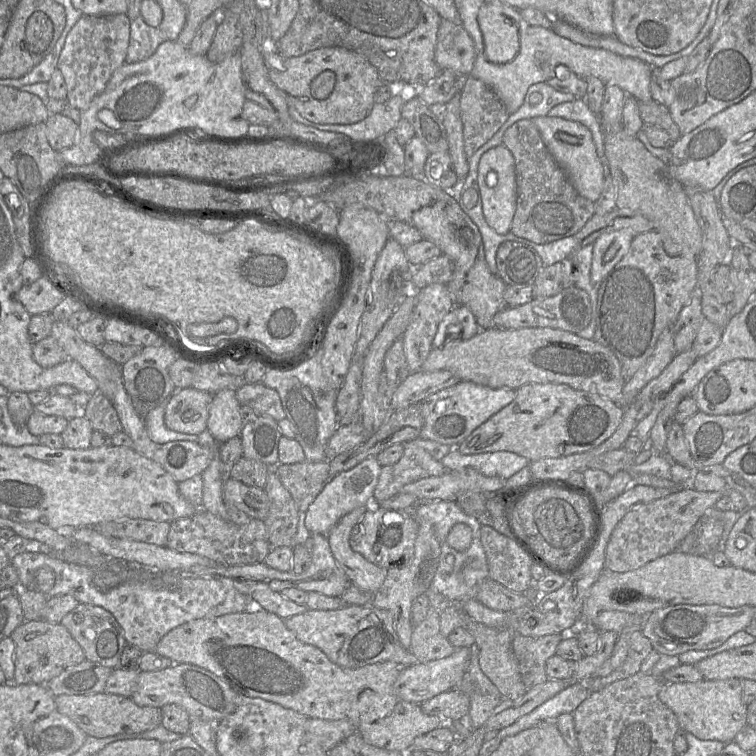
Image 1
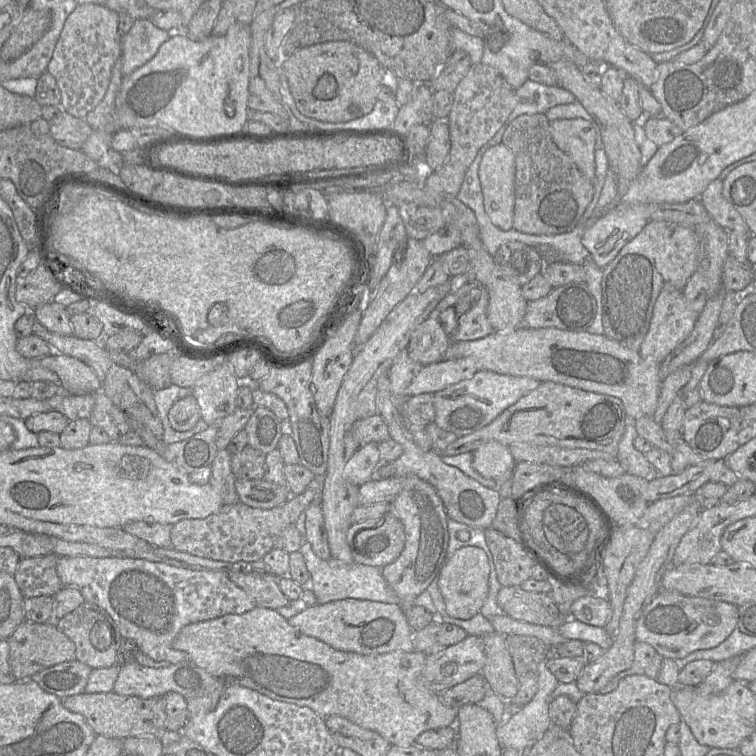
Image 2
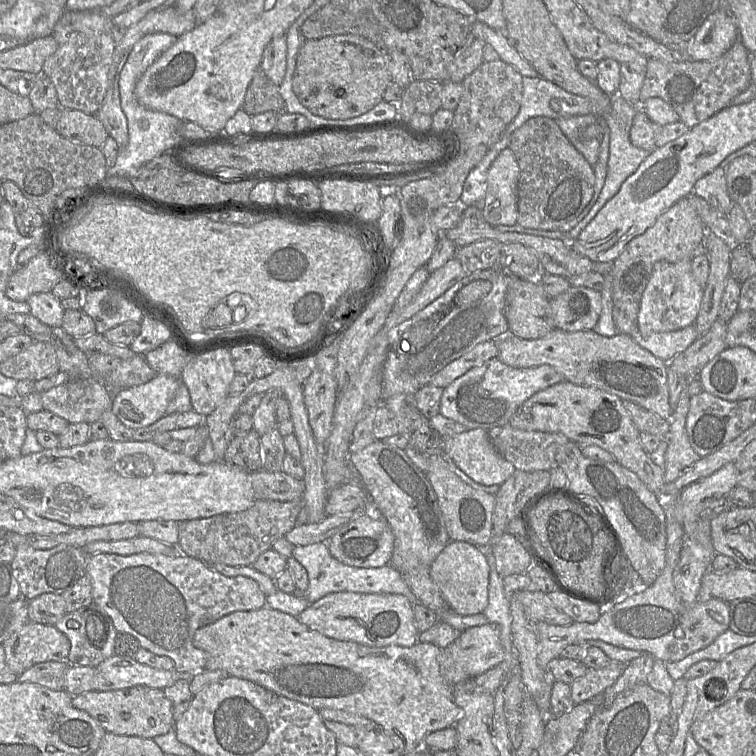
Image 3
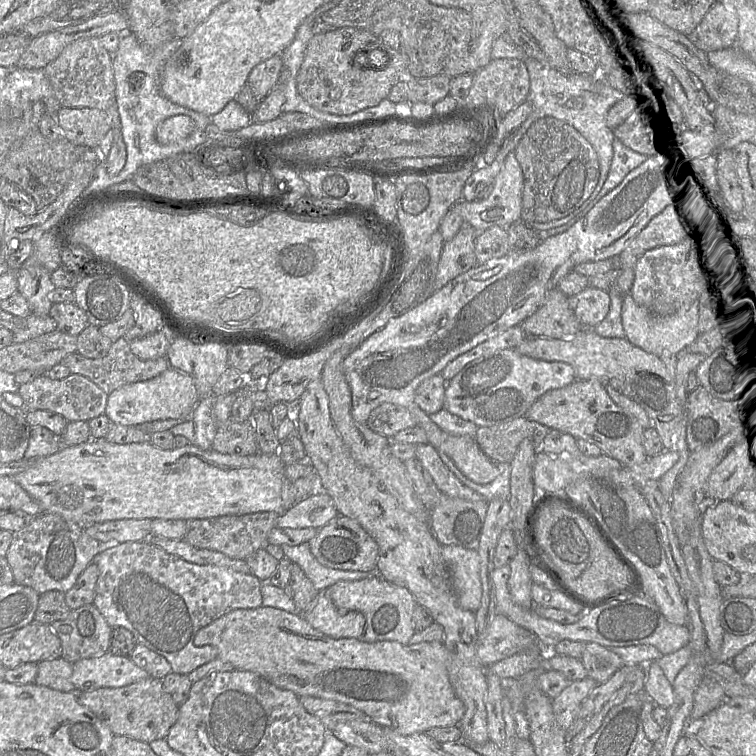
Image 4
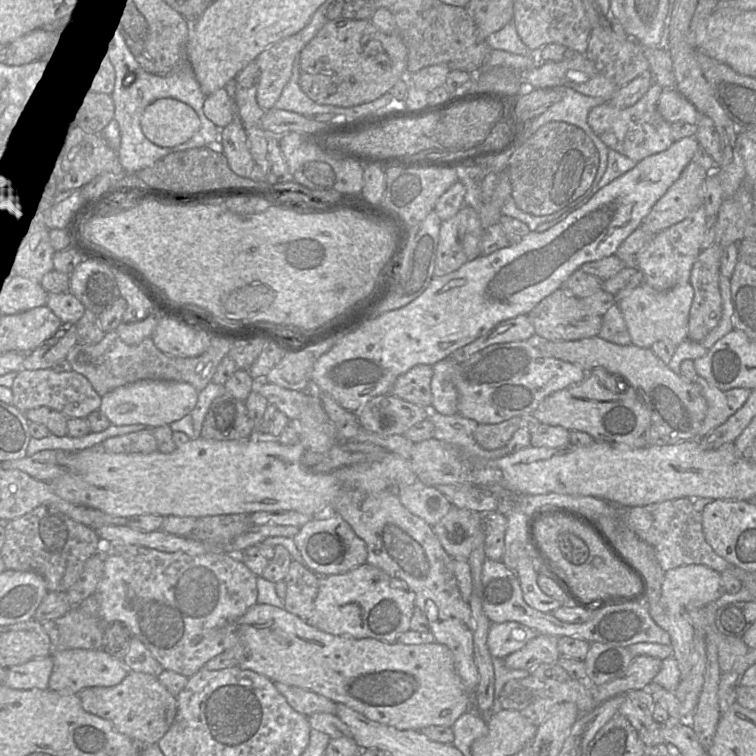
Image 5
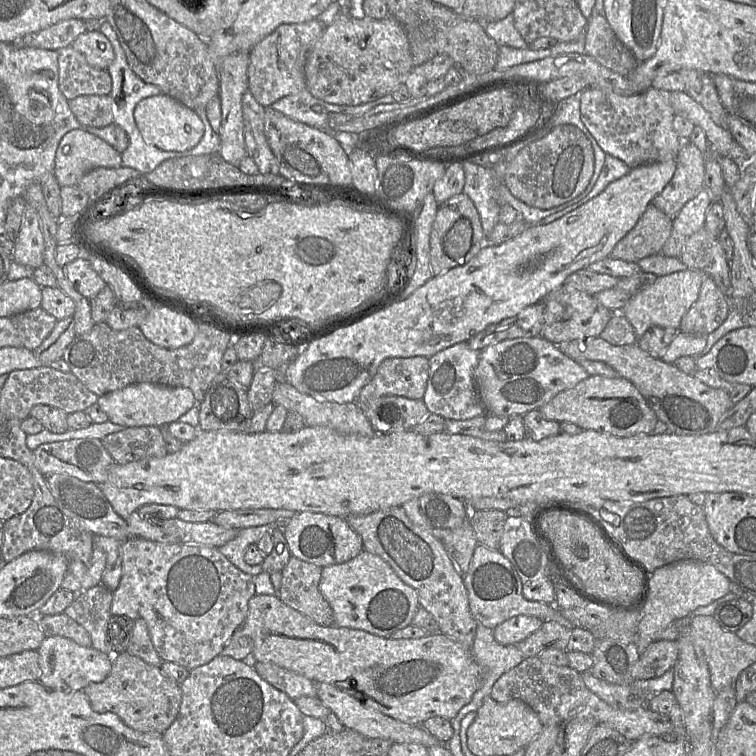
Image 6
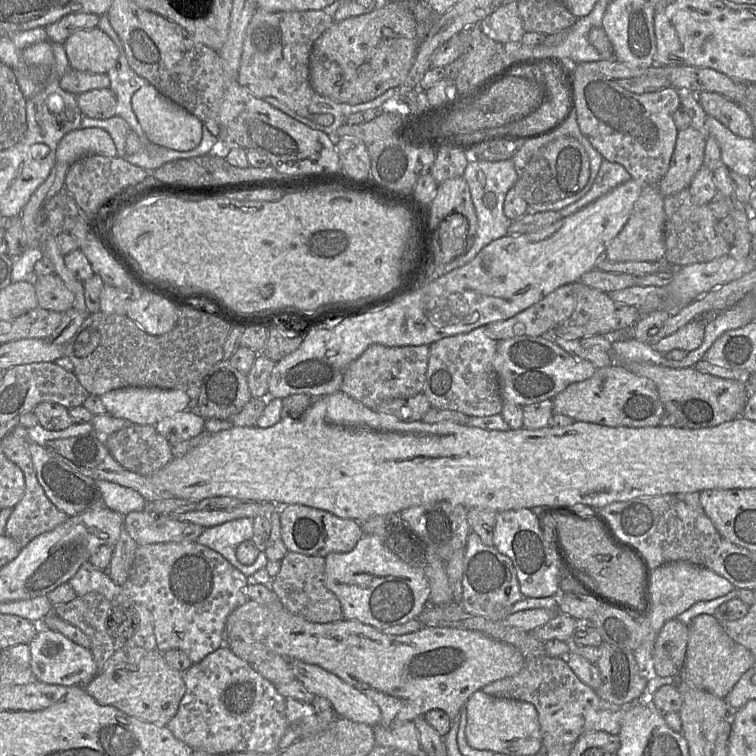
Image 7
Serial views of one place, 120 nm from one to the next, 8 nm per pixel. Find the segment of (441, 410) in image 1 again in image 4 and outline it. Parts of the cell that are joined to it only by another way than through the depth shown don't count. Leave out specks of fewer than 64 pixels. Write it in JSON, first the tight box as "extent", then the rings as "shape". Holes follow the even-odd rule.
{"extent":[443,349,576,427],"shape":[[[516,349],[493,352],[468,363],[457,375],[446,382],[443,408],[477,427],[499,425],[525,416],[533,403],[548,391],[563,388],[576,380],[572,366],[564,362],[537,360],[520,354]]]}

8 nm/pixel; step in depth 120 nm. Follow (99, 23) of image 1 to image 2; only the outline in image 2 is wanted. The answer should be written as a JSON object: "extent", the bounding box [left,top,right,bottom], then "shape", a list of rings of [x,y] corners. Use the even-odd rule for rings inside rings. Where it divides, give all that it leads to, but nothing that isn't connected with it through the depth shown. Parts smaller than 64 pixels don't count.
{"extent":[47,4,122,118],"shape":[[[78,4],[67,17],[47,66],[47,72],[54,76],[60,89],[62,110],[86,118],[103,100],[113,66],[122,54],[118,23],[119,13],[99,4]]]}

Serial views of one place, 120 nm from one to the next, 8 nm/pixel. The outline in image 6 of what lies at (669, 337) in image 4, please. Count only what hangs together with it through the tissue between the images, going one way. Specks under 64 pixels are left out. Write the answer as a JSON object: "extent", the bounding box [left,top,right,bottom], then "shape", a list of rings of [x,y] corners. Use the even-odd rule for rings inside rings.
{"extent":[622,269,705,339],"shape":[[[687,269],[659,276],[649,288],[635,296],[631,296],[622,309],[622,313],[634,328],[637,339],[653,326],[679,330],[683,316],[699,297],[705,274],[695,269]]]}

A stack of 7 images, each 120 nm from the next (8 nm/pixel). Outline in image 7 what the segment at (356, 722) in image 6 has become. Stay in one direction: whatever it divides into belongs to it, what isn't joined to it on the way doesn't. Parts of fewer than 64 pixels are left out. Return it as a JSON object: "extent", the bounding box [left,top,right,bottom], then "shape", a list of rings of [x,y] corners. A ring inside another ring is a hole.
{"extent":[289,659,381,727],"shape":[[[296,659],[289,662],[298,681],[316,696],[322,696],[331,702],[336,717],[371,727],[381,723],[379,706],[355,687],[318,665]]]}

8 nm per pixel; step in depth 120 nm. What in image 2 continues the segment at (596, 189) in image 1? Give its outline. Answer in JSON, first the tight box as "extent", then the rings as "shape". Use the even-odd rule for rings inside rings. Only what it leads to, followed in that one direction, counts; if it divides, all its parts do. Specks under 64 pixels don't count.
{"extent":[550,119,596,181],"shape":[[[560,119],[550,122],[550,134],[557,147],[566,153],[590,181],[595,179],[596,131],[584,119]]]}

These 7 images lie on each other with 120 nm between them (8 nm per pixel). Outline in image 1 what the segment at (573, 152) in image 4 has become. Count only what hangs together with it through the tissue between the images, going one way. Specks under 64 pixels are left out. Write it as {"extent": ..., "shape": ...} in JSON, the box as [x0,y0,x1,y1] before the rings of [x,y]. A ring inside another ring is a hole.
{"extent":[503,119,595,244],"shape":[[[531,119],[515,122],[506,130],[503,145],[515,159],[517,208],[512,220],[511,232],[536,244],[547,244],[578,233],[595,214],[595,203],[581,196],[568,180],[565,172],[545,146]]]}

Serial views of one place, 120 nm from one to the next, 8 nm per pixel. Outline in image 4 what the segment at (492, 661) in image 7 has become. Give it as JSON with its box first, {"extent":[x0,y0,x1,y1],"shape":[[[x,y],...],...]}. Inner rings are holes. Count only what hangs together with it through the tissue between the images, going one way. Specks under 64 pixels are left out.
{"extent":[193,606,465,735],"shape":[[[260,606],[250,609],[236,609],[226,615],[216,619],[207,626],[201,628],[195,635],[193,644],[196,647],[211,645],[217,649],[218,655],[216,658],[225,663],[230,663],[236,670],[246,670],[257,673],[273,685],[291,690],[297,696],[313,696],[322,699],[334,700],[348,704],[354,708],[364,712],[372,722],[384,728],[389,728],[401,735],[412,735],[415,733],[425,733],[431,728],[458,726],[464,713],[465,707],[463,702],[456,696],[452,685],[449,681],[447,670],[447,649],[442,642],[421,642],[411,645],[403,645],[396,641],[377,641],[363,642],[355,638],[331,638],[317,629],[313,628],[300,613],[290,613],[285,610]]]}

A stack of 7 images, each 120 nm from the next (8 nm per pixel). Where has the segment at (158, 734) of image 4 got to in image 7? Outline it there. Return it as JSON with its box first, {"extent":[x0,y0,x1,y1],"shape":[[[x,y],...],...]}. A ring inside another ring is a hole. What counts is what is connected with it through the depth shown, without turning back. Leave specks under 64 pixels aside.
{"extent":[84,644,186,726],"shape":[[[132,644],[117,646],[104,668],[84,687],[102,706],[113,706],[144,722],[166,726],[177,713],[186,692],[183,673],[171,668],[156,650],[146,650]]]}

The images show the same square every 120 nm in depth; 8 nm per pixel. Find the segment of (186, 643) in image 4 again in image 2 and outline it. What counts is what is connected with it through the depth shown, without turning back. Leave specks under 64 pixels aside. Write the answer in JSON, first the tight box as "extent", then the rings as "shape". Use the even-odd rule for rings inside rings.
{"extent":[57,556,257,664],"shape":[[[59,556],[57,573],[63,587],[78,589],[86,602],[106,610],[123,638],[134,640],[140,651],[153,660],[168,661],[171,664],[189,661],[185,652],[172,646],[173,640],[184,626],[228,614],[243,614],[257,606],[254,598],[231,582],[224,571],[190,570],[146,559]]]}

